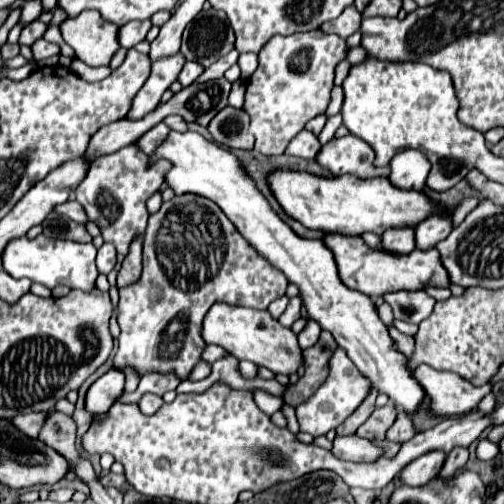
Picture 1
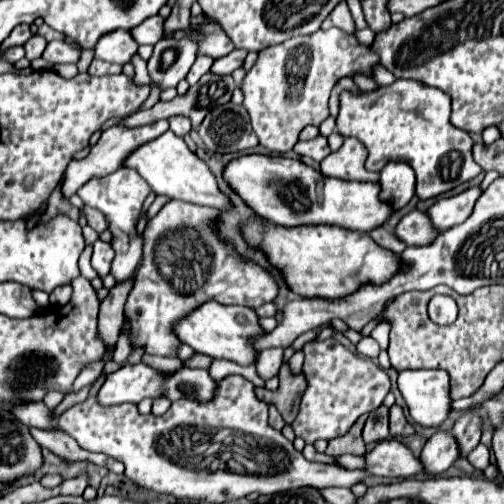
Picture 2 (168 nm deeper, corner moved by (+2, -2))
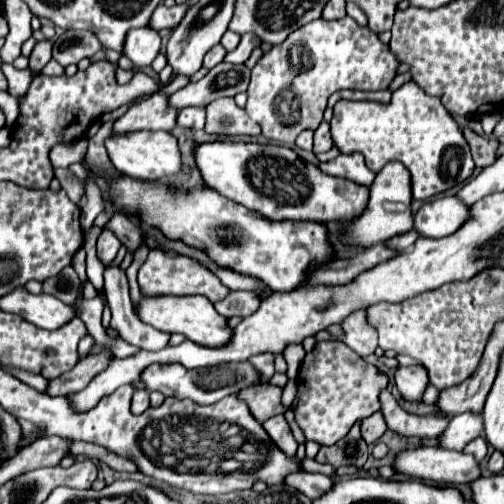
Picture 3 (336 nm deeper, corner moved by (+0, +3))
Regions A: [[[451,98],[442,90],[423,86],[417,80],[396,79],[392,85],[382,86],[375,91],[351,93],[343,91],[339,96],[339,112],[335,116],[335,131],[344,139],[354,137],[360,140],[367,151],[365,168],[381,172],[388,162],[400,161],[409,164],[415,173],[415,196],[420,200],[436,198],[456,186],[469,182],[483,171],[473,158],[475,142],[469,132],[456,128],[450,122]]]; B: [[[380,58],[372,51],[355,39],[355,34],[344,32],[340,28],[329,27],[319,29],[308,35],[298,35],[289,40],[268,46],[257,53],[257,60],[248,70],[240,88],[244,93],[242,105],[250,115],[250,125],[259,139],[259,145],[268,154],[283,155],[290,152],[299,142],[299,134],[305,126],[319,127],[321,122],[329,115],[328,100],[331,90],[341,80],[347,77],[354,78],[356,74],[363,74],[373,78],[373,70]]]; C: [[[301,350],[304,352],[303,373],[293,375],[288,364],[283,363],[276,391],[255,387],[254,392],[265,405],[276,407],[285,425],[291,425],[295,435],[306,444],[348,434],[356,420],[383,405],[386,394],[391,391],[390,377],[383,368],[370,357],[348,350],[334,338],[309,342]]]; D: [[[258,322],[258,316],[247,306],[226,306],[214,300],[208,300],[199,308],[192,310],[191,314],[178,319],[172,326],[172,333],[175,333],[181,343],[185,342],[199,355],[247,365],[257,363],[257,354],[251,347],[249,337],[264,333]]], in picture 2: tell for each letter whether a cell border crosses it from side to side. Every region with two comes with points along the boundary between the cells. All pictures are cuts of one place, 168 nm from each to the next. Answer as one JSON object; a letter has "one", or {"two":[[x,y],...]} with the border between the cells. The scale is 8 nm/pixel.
{"A":"one","B":"one","C":{"two":[[303,373],[306,384],[300,395],[298,411],[291,425]]},"D":"one"}

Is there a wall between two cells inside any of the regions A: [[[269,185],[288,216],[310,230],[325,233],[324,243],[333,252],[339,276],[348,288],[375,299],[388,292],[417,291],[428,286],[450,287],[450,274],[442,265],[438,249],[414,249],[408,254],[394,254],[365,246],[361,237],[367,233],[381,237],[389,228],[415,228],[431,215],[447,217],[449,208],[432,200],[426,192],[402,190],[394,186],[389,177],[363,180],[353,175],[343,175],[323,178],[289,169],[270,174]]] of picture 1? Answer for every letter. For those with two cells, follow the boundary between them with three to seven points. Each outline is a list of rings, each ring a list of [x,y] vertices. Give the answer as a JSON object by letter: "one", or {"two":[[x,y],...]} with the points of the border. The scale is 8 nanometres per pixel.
{"A":{"two":[[325,234],[343,233],[360,236]]}}

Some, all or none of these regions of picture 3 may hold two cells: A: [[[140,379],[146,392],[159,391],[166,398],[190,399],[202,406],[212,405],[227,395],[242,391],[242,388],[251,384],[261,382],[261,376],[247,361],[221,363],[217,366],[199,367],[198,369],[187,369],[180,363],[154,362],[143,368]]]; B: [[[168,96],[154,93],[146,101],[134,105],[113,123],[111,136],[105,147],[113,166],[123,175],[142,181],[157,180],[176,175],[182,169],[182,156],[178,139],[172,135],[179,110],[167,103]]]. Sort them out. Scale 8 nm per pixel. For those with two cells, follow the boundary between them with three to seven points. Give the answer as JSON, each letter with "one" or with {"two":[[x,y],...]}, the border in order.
{"A":"one","B":{"two":[[170,132],[162,129],[135,130],[111,136]]}}

